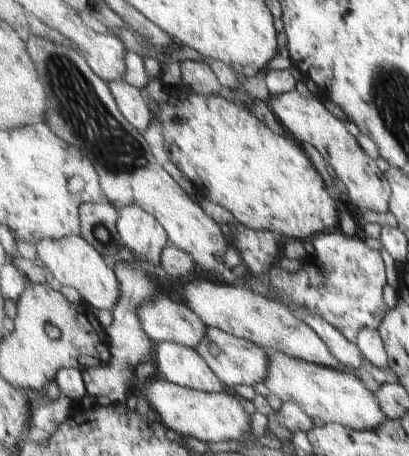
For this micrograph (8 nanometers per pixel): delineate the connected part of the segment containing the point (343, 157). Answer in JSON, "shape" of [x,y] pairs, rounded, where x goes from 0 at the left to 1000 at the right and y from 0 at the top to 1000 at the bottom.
{"shape":[[[692,202],[663,217],[667,250],[692,274],[699,292],[721,307],[760,316],[817,371],[829,399],[844,410],[844,441],[873,461],[910,461],[924,467],[954,463],[958,412],[941,377],[927,368],[922,351],[907,346],[873,311],[873,303],[848,285],[848,272],[800,241],[792,219],[743,215],[731,202]]]}

